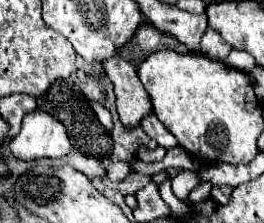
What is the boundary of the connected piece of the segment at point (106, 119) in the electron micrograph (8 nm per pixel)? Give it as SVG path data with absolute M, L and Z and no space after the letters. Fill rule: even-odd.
M94 102L92 104L92 110L94 110L94 114L98 116L98 120L100 120L100 124L104 126L104 128L108 128L108 130L112 130L112 114L102 106L102 104L98 104L98 102Z

